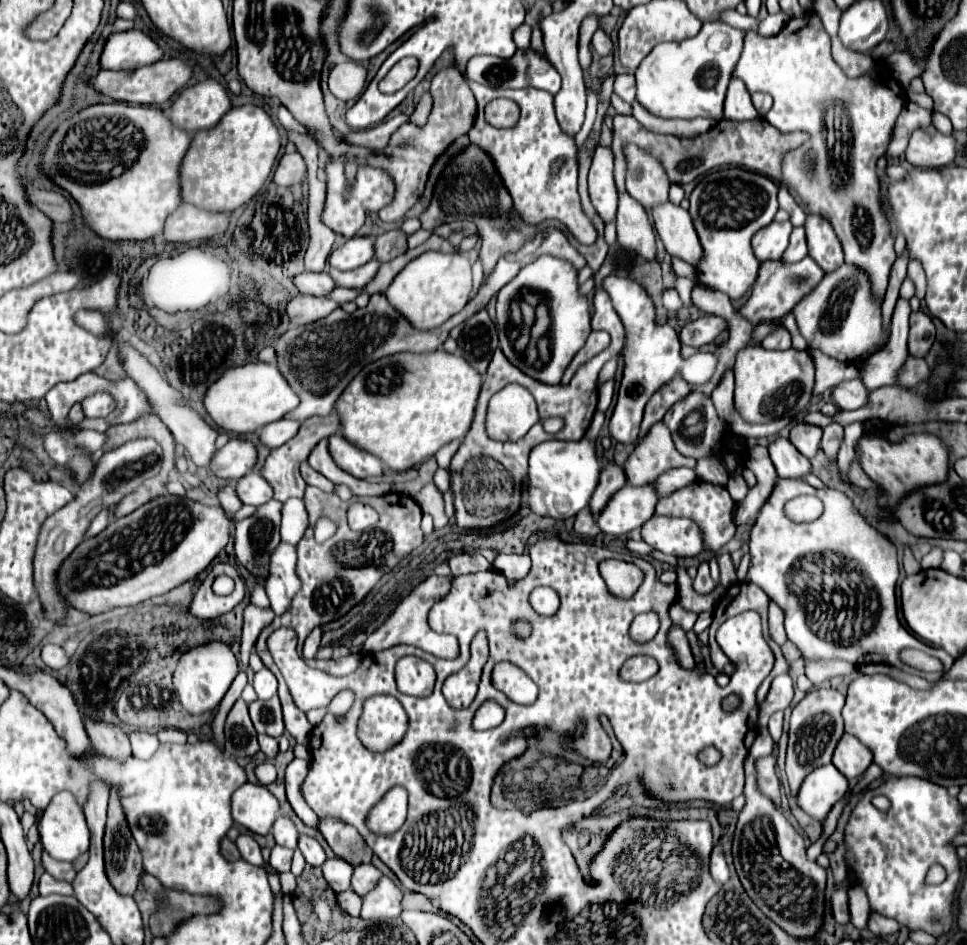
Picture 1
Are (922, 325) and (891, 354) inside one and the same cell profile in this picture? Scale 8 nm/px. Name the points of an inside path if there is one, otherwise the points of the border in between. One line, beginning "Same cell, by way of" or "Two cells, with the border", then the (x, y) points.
Two cells, with the border (909, 355), (908, 338), (910, 331), (909, 317), (911, 312)

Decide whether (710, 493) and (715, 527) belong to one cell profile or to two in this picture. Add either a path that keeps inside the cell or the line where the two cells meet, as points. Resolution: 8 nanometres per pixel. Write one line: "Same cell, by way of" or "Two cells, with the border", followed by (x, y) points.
Same cell, by way of (714, 500)

